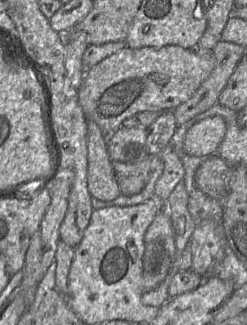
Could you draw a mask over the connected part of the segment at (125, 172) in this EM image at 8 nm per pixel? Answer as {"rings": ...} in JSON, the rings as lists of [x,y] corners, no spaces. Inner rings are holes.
{"rings":[[[148,155],[143,161],[136,164],[124,164],[113,161],[112,167],[119,185],[121,194],[132,196],[140,193],[150,178],[152,173],[163,172],[163,160],[161,155]]]}

